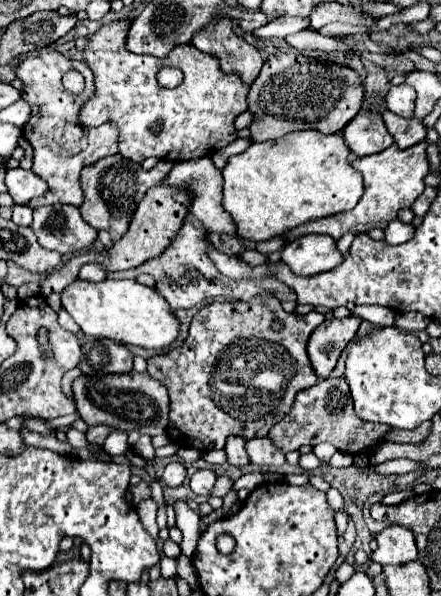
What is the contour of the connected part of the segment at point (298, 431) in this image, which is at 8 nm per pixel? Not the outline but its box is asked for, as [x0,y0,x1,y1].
[268,378,392,456]

